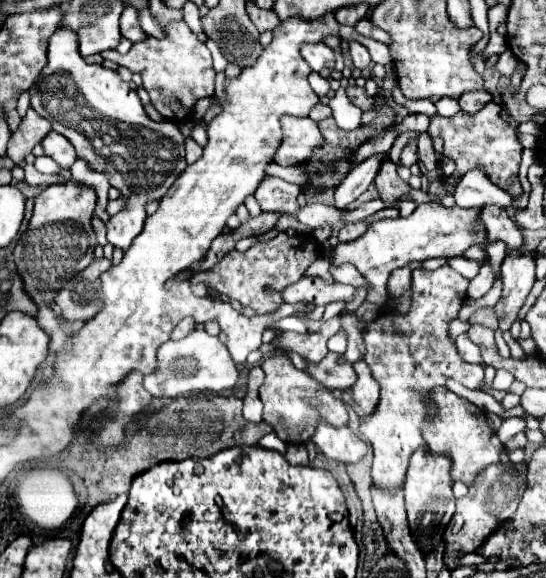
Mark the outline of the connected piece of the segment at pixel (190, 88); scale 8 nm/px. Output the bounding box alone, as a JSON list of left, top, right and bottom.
[102,21,216,121]

